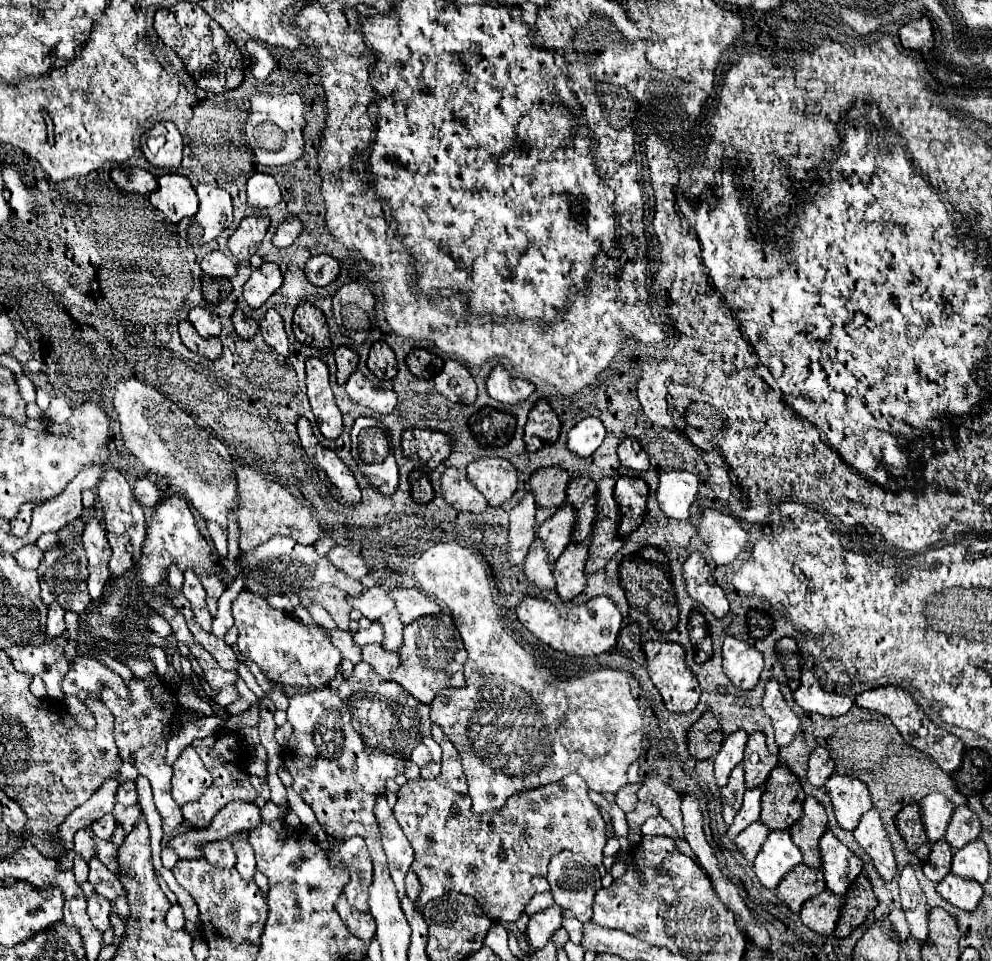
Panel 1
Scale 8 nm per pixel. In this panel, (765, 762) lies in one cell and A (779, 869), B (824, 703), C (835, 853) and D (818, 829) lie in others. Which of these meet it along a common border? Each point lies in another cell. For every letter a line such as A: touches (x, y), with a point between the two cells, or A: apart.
A: apart
B: apart
C: apart
D: apart

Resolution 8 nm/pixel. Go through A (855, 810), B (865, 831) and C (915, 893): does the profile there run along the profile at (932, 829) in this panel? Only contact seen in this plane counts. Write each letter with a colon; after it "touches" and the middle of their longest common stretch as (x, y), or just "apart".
A: apart
B: apart
C: apart

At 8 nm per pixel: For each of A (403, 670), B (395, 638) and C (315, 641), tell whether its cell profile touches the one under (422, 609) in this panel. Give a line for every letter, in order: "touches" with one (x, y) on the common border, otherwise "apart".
A: touches (416, 619)
B: touches (399, 616)
C: apart

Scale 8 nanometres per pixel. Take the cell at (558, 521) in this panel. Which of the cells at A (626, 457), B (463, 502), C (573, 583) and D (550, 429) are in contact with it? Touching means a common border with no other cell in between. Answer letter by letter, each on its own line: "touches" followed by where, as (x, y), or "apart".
A: apart
B: apart
C: touches (562, 553)
D: apart

